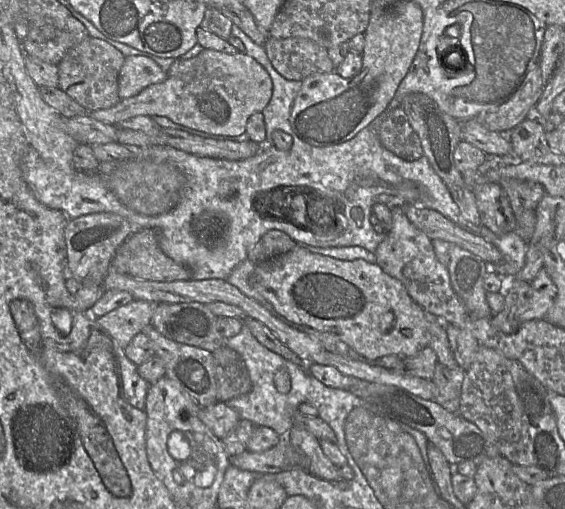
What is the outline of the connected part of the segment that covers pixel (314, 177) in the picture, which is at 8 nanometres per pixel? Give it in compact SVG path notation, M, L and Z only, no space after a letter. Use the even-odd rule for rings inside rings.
M235 24L231 27L231 36L236 37L241 40L241 42L244 44L245 47L245 54L248 56L254 58L269 74L272 84L273 84L273 91L272 96L267 104L267 106L263 109L262 115L264 117L265 127L266 127L266 142L265 144L261 145L260 151L253 157L248 159L242 159L242 160L227 160L227 159L216 159L216 158L210 158L210 157L200 157L197 155L189 154L187 152L175 149L173 147L169 146L150 146L150 147L136 147L136 146L126 146L130 149L131 156L124 159L117 159L112 161L105 161L100 162L99 166L96 170L92 172L81 172L77 170L71 170L71 171L64 171L61 170L55 166L53 166L51 163L45 161L38 152L30 146L27 153L24 156L24 159L21 164L21 170L22 175L30 189L32 190L34 196L36 199L44 204L45 206L57 209L66 214L66 216L69 219L77 218L79 216L92 214L92 213L98 213L98 212L113 212L117 213L124 218L126 218L132 225L134 225L134 232L141 229L154 229L157 232L158 236L158 242L159 246L162 249L162 251L172 258L174 261L186 266L188 269L190 269L192 273L191 279L194 280L204 280L204 279L224 279L226 280L230 273L233 271L233 269L240 264L244 259L247 258L248 251L260 240L260 238L269 230L280 230L282 232L285 232L291 239L293 239L296 243L303 244L303 245L311 245L321 248L332 248L332 247L348 247L348 246L359 246L363 247L366 250L370 252L375 252L378 245L383 241L383 239L386 236L385 232L376 232L371 225L370 222L370 216L372 214L372 206L374 203L377 202L377 197L382 194L387 195L393 195L400 199L404 199L406 203L408 204L415 204L417 206L432 209L435 210L448 219L450 219L452 222L456 223L460 227L470 230L474 233L477 233L481 237L483 237L486 241L493 244L502 254L502 261L497 264L489 265L489 268L497 272L500 276L504 277L505 279L511 279L514 278L514 276L522 269L522 267L525 264L525 257L526 252L528 250L528 243L523 240L515 231L503 234L503 235L497 235L490 231L488 228L484 226L474 227L468 222L466 222L460 214L459 207L454 202L451 193L449 192L448 188L442 181L442 179L437 175L437 173L434 171L434 169L431 167L427 157L423 155L417 160L414 161L406 161L398 156L394 155L392 152L387 150L385 147L382 146L382 144L379 141L377 129L378 129L378 122L372 123L369 126L362 129L360 132L358 132L352 139L332 145L327 147L316 147L312 146L305 141L301 140L293 131L291 124L290 124L290 113L292 110L292 106L295 100L296 95L301 89L302 81L294 81L294 80L287 80L284 77L282 77L273 67L271 61L269 60L264 45L258 45L255 44L238 26ZM275 130L281 130L288 134L292 138L292 146L289 150L283 151L279 150L274 146L272 143L272 132ZM317 193L318 195L322 197L326 197L330 200L336 201L340 204L342 207L342 210L345 214L343 216L342 214L338 213L335 214L335 224L336 229L334 231L333 228L330 229L324 229L321 231L314 231L312 230L312 226L316 225L316 223L313 223L313 220L311 217L308 218L308 213L306 212L306 203L310 202L310 200L313 198L313 194ZM201 214L209 214L213 215L215 217L221 218L225 223L225 233L222 237L222 239L214 246L208 247L204 244L202 244L197 237L195 236L193 232L193 221L200 216Z

